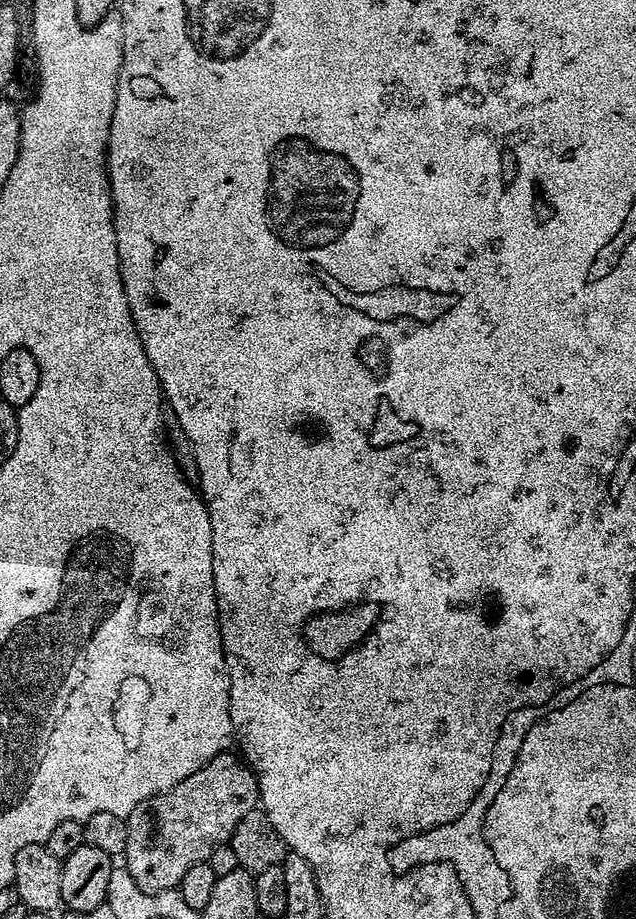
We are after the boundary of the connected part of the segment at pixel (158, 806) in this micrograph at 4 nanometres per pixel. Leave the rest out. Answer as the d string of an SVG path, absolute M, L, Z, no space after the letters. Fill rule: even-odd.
M232 750L219 752L210 762L206 762L206 766L202 766L202 770L178 782L178 786L169 792L159 792L156 796L146 798L126 818L128 833L123 859L134 882L141 890L150 893L179 889L182 878L186 878L186 870L190 870L190 866L207 862L216 846L229 843L242 818L258 808L259 798L255 774Z

